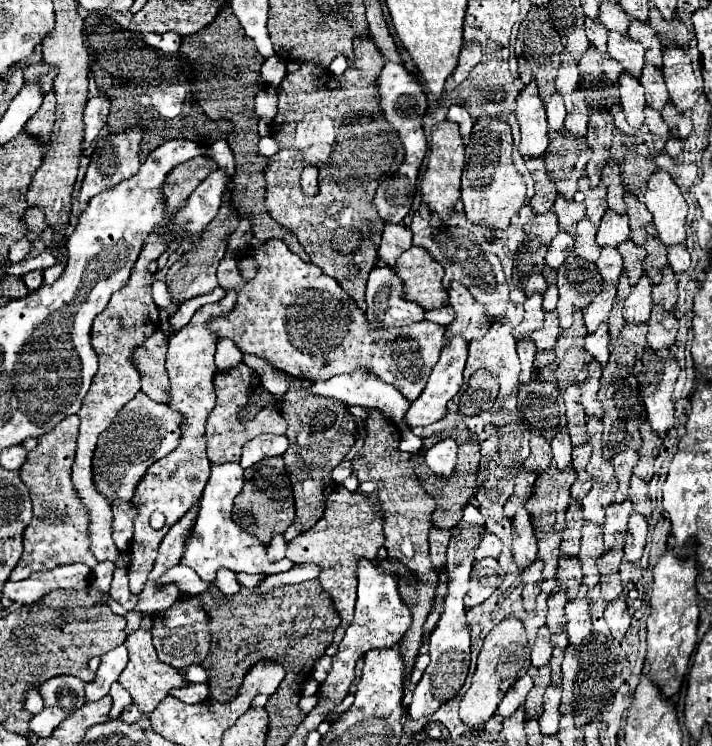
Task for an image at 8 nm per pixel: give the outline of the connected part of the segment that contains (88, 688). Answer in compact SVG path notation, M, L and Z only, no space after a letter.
M117 646L111 652L107 652L101 658L101 666L97 670L97 678L91 684L85 684L85 696L87 700L99 700L101 696L109 694L109 688L113 682L117 682L119 674L129 662L129 652L125 646Z

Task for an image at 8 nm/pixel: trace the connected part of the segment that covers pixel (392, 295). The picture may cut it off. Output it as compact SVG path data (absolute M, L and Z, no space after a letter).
M377 266L367 282L367 320L377 328L395 328L421 322L425 310L419 304L401 298L401 280L389 266Z

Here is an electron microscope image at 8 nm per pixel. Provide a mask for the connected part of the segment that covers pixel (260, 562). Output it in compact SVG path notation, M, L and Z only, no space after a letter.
M237 462L229 464L213 464L211 466L211 478L205 484L205 492L201 498L199 516L193 526L193 534L185 544L185 552L179 560L179 564L193 568L201 580L215 580L217 570L227 568L233 572L247 572L247 574L277 574L291 569L294 563L287 558L277 562L267 560L267 546L259 540L255 540L253 534L243 532L237 524L233 524L231 510L233 500L243 488L243 468Z

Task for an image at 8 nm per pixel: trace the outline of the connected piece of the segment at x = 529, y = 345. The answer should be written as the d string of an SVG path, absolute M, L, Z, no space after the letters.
M523 338L523 340L517 342L517 354L521 358L521 376L519 376L521 382L529 382L531 380L531 374L533 374L531 366L533 366L535 352L537 352L537 348L535 348L531 338Z

